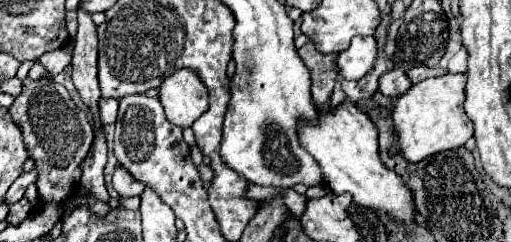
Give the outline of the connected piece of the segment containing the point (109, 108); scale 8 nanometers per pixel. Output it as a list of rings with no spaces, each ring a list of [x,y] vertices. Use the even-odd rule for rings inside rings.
[[[101,99],[101,101],[99,101],[99,117],[101,117],[101,125],[115,123],[117,105],[119,105],[117,99]]]

